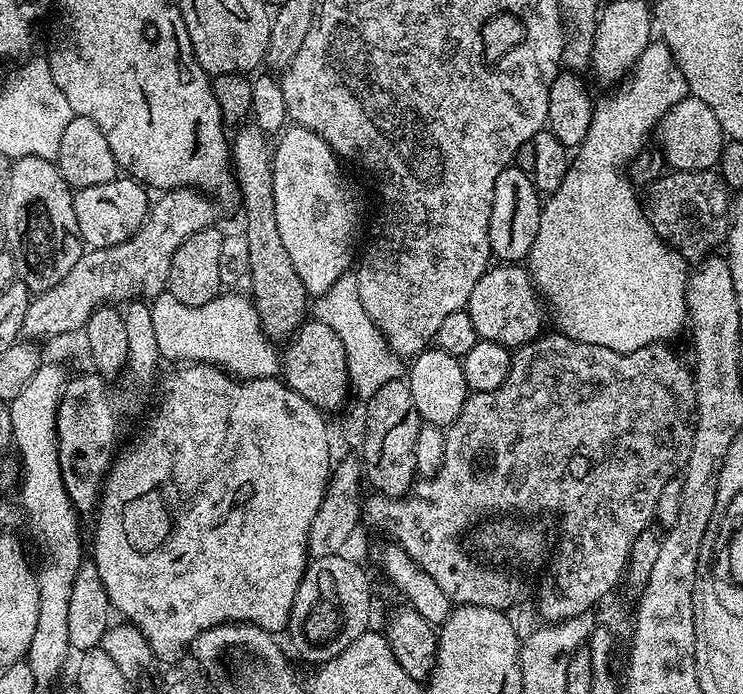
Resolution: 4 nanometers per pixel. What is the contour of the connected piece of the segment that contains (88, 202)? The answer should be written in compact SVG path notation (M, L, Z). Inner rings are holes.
M117 178L110 182L102 182L102 186L75 189L72 201L81 240L89 249L105 248L118 246L118 242L126 242L140 229L142 222L148 217L150 192L138 180Z

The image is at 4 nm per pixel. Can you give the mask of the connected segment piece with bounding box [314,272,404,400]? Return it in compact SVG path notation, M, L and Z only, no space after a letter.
M345 273L342 278L334 282L334 286L332 286L330 290L315 299L314 316L315 319L325 322L326 326L330 326L330 330L334 330L338 338L341 339L343 350L346 351L349 385L353 393L355 395L357 393L362 400L367 400L372 397L386 383L397 380L403 375L404 365L402 366L403 361L401 357L392 351L385 340L385 336L374 326L373 320L366 314L366 310L362 307L361 298L358 295L357 280L353 273Z

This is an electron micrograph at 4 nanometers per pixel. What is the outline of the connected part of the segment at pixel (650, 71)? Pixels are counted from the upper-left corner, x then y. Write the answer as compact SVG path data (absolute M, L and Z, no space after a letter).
M663 42L648 44L646 50L642 50L642 58L638 58L636 65L631 68L631 71L619 84L615 85L613 92L616 92L613 96L604 96L601 100L597 99L593 103L590 130L586 130L586 138L580 143L579 148L575 149L562 186L558 186L558 190L554 190L554 194L543 201L540 209L540 221L538 222L538 238L534 238L534 246L528 255L526 267L529 276L532 277L532 283L536 286L537 293L546 301L547 307L548 304L552 307L552 312L556 315L557 325L555 324L555 327L563 335L574 338L578 342L606 346L615 352L633 352L651 344L671 341L671 336L678 335L680 327L685 327L688 303L684 300L684 290L688 283L690 264L656 233L654 226L650 226L648 215L644 213L641 197L639 195L636 197L637 189L626 175L626 169L629 167L632 157L646 148L649 143L647 142L648 135L651 132L653 135L654 130L659 129L662 117L690 93L682 70L674 62L674 54L670 54L670 46L666 46Z

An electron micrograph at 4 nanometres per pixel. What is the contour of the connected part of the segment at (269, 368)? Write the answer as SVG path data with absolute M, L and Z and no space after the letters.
M165 290L151 301L151 318L160 355L181 363L215 364L237 379L276 376L280 356L261 329L256 306L247 295L221 293L202 306L188 306Z

